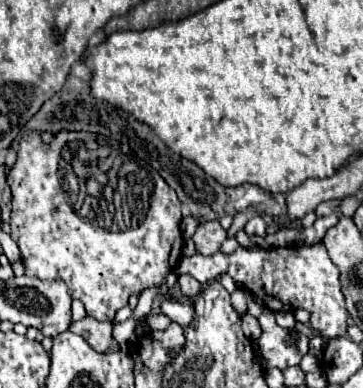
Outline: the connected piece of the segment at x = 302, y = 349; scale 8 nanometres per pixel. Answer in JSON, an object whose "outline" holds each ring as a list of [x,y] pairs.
{"outline":[[[264,311],[260,315],[262,337],[256,343],[264,367],[286,369],[298,365],[308,353],[308,337],[296,329],[282,329],[274,321],[264,325]]]}

